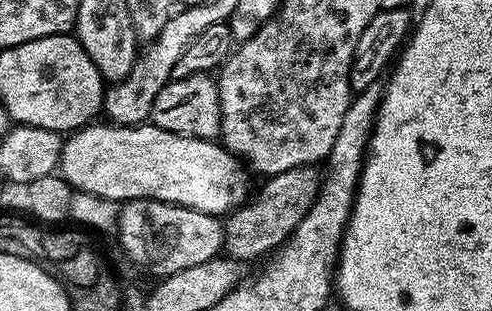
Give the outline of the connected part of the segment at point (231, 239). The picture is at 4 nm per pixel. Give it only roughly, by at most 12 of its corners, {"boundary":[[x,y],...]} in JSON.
{"boundary":[[317,171],[272,174],[228,214],[224,252],[247,263],[287,242],[317,199]]}

